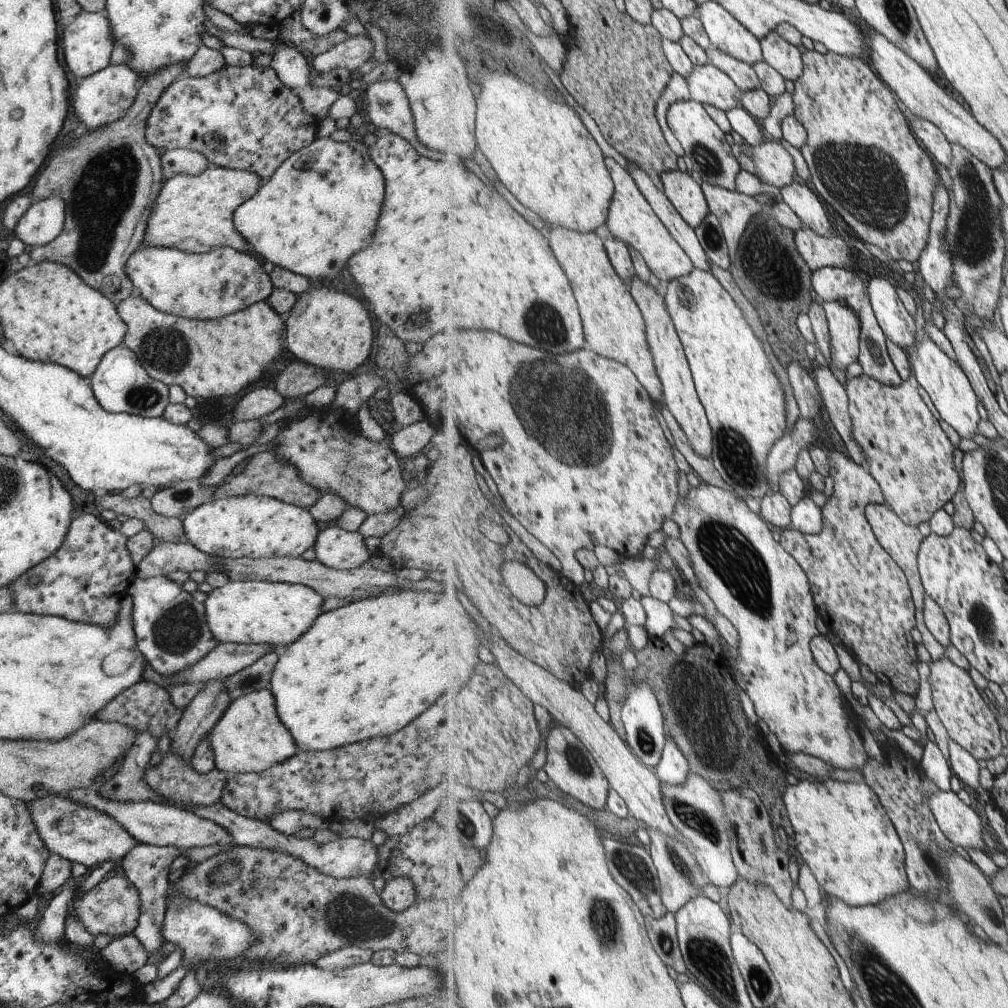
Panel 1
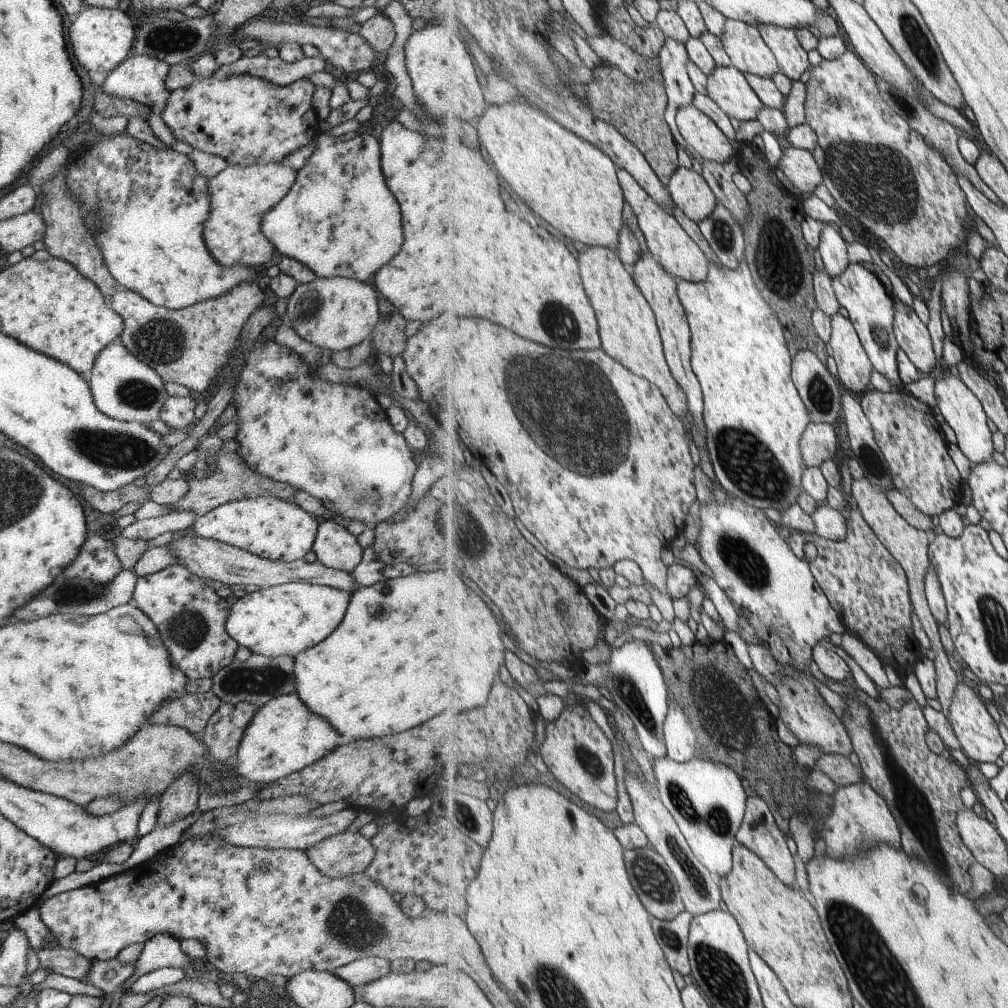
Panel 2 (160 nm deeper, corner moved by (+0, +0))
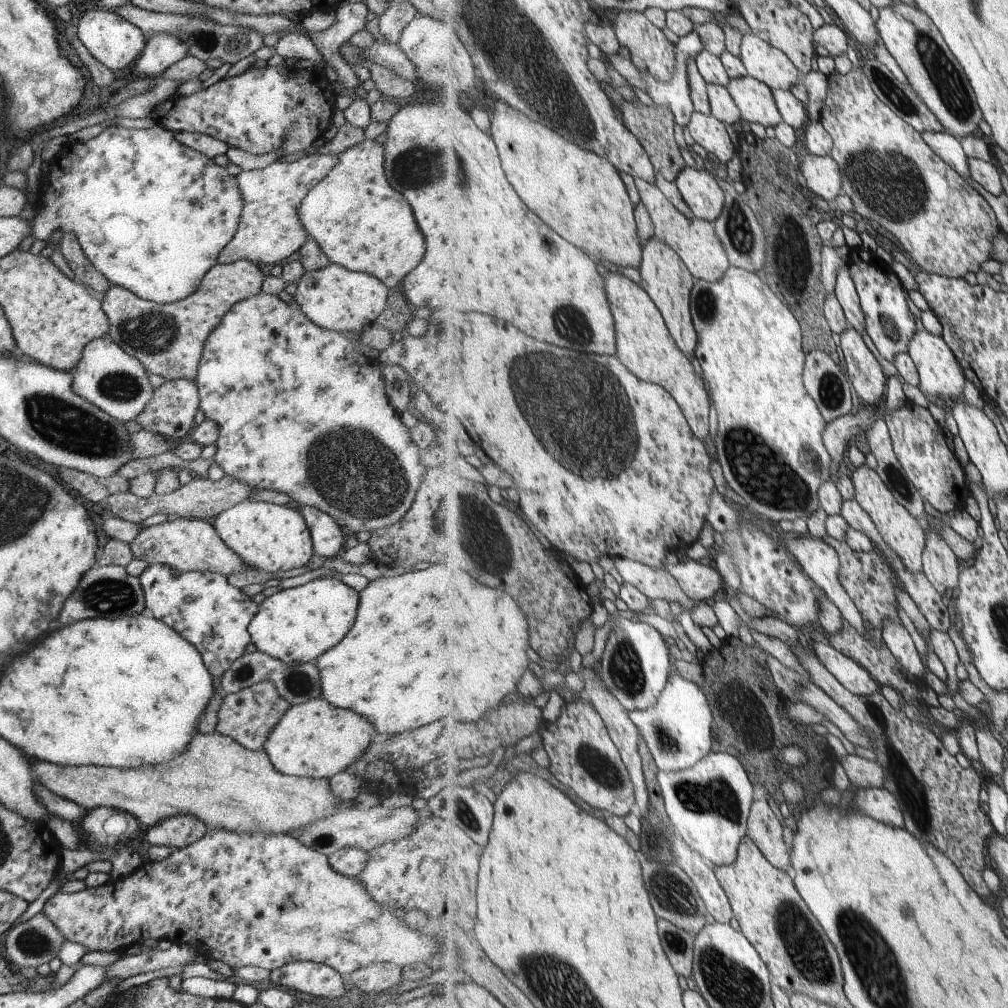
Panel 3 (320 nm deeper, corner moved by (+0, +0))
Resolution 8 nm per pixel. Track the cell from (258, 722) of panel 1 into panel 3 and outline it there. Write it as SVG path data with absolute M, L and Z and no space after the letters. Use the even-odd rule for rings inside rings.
M319 697L290 706L270 731L263 750L278 773L329 779L364 755L367 747L376 739L373 734L373 726L365 722L365 718L353 714L351 710L335 708Z

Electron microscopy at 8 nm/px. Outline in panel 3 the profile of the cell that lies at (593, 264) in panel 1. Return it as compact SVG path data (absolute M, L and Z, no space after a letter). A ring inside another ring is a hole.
M610 273L606 277L606 291L616 322L619 346L617 356L621 358L621 362L625 362L625 366L644 381L664 386L665 390L677 399L688 418L689 426L692 426L693 432L701 440L707 436L714 438L711 432L711 400L705 382L697 374L693 362L679 348L664 315L651 295L643 286L639 286L621 273Z

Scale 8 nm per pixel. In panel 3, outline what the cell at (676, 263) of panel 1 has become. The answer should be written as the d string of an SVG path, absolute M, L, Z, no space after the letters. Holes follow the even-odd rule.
M637 177L635 185L638 189L641 200L651 213L656 236L672 246L677 254L681 255L683 262L690 268L697 280L705 279L709 282L721 280L732 264L721 238L718 237L715 225L699 217L689 218L685 216L666 196L659 186Z

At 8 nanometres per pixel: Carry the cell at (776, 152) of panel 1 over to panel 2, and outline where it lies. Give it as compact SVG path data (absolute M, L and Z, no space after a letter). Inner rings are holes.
M791 146L784 150L777 168L804 195L813 194L819 184L824 184L824 170L821 170L813 151Z

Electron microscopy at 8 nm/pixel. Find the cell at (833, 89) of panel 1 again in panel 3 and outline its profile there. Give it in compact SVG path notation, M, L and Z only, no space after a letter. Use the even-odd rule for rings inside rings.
M861 68L855 69L847 75L840 73L833 73L829 75L829 90L828 97L822 108L822 120L824 127L828 133L833 137L834 147L831 156L839 163L842 174L844 175L844 190L845 194L851 198L854 204L855 212L869 220L877 222L880 226L889 231L900 244L904 250L911 256L917 266L924 271L931 274L943 275L952 279L972 279L972 275L979 272L979 268L991 259L991 252L993 252L993 238L999 234L999 222L997 216L993 212L993 208L989 208L987 200L983 198L983 194L973 188L963 175L960 175L948 162L945 162L929 145L925 142L924 136L916 129L907 124L903 118L899 118L878 96L876 90L873 90L872 82L867 80L865 74L861 72Z

